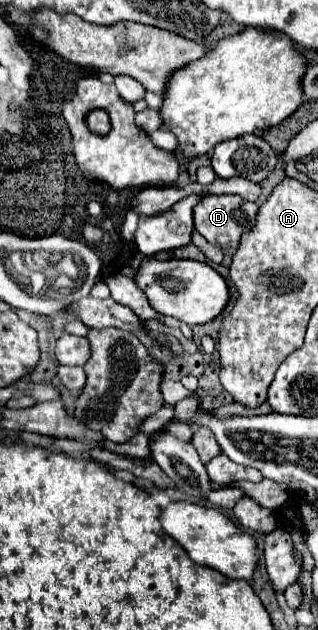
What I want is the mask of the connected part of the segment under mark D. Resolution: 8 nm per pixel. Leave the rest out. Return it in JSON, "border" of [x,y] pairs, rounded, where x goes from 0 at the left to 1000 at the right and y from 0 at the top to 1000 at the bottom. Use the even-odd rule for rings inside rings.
{"border":[[[704,308],[704,311],[648,311],[635,321],[610,327],[610,362],[629,368],[660,387],[711,397],[711,394],[748,394],[755,375],[799,362],[811,340],[811,324],[780,321],[761,311],[742,308]]]}

